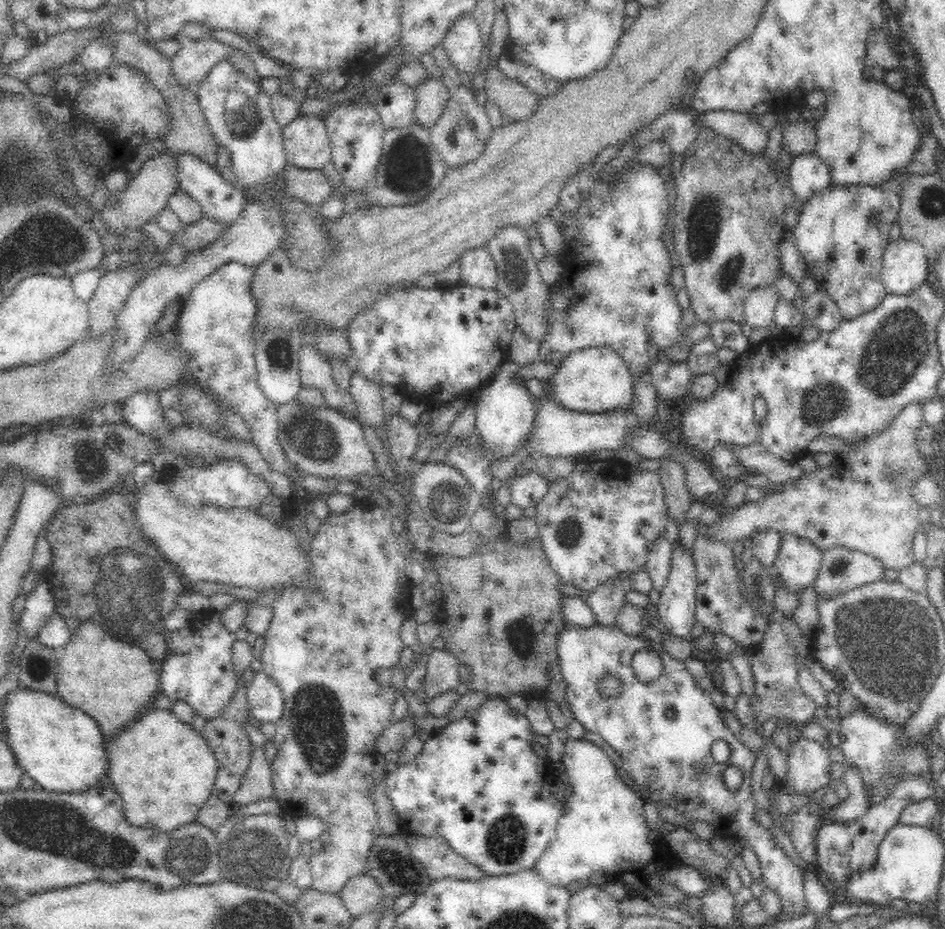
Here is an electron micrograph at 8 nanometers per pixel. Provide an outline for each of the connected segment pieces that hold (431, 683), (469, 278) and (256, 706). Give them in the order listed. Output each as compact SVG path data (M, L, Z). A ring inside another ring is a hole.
M432 650L426 666L428 666L428 674L426 674L426 682L422 684L422 690L420 690L426 700L432 700L438 694L456 690L462 684L464 670L460 668L458 660L450 652Z
M486 246L464 250L458 258L458 272L462 282L466 282L468 286L496 290L498 268Z
M256 672L252 684L246 688L246 704L250 706L254 720L276 724L282 718L284 696L280 686L268 678L268 674Z

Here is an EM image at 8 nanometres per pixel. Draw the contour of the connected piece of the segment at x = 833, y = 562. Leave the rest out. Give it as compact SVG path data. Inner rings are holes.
M832 546L824 550L814 590L818 598L832 598L864 584L882 582L886 580L884 572L886 568L874 556L844 546Z

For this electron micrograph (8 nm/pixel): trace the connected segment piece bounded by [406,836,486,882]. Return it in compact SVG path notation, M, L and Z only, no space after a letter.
M406 836L406 846L434 882L442 878L478 882L486 876L478 864L458 854L442 836Z

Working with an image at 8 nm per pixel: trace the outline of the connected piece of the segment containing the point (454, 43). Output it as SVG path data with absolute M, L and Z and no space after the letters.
M464 14L454 20L444 36L442 48L458 74L472 74L470 78L474 78L486 66L484 42L474 14Z

